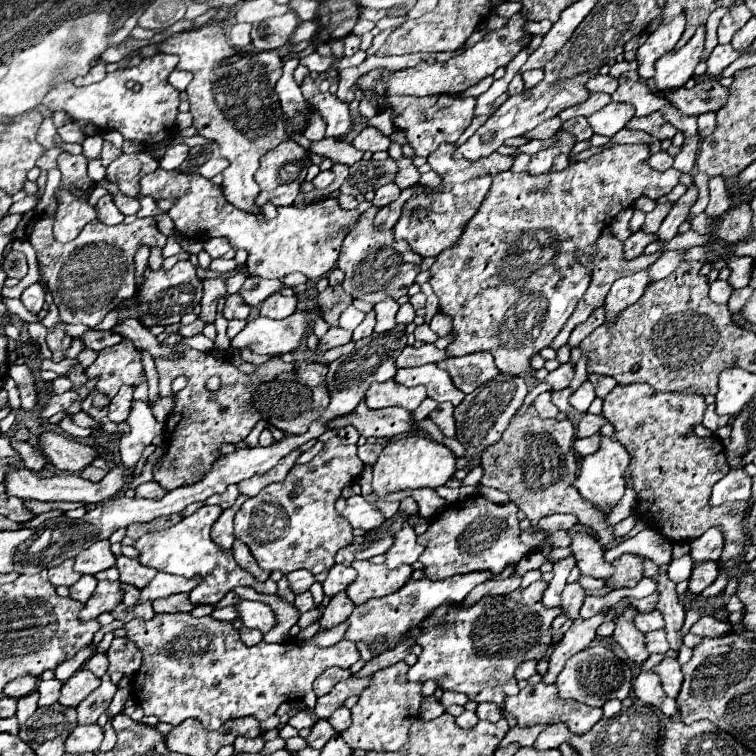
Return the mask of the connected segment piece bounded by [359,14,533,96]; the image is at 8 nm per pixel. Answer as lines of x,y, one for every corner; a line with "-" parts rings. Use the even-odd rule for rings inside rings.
515,14
507,20
507,24
499,30
489,30
473,48
451,56
447,62
435,62
435,64
417,64
415,68
399,70
399,72
389,72
389,70
373,70
367,72
365,76
359,78
361,90
375,90
381,96
389,94
407,94
407,96
429,96
437,92
463,92
469,86
475,86
479,80
485,76
491,76
499,66
507,66
529,42
531,34
523,28
525,18
521,14
-
385,78
385,80
381,80

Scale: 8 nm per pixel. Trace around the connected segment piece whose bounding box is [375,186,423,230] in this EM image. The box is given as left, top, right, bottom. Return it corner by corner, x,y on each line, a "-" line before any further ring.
421,186
405,188
393,204
387,204
387,206
379,208
379,212
377,212
377,216
375,216
375,228
377,228
377,230
391,230
393,224
397,222
399,214
401,214
401,206
403,206
415,192
419,192
419,190
423,190
423,188
421,188

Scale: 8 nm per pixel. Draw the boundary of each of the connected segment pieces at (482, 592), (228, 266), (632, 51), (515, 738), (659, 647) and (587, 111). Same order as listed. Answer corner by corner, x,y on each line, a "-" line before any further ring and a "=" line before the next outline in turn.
505,578
505,580
489,580
489,582
483,582
477,588
473,588
469,592
469,596
465,596
465,600
459,604
459,608
473,606
473,604
477,604
477,600
481,600
485,596
505,596
505,594
517,590
519,584
521,584
519,578
=
217,258
211,261
209,269
219,272
231,272
236,266
237,263
234,259
227,260
224,258
=
643,32
641,36
635,36
633,40
629,40
627,44
625,44
625,60
633,60
635,58
635,54
637,54
637,48
645,42
645,38
647,38
647,34
=
535,724
535,726
529,726
529,728
521,728
521,726
515,726
507,732
507,736
501,740
499,746
507,746
511,742
519,742
521,746
533,746
537,736
545,730
545,724
=
655,630
655,632
647,632
645,634
645,646
651,654
661,652
665,654
669,650
669,642
667,642
667,634
665,630
=
597,92
597,94
591,94
589,100
585,100
585,104
567,108
563,114
559,114
559,118
561,118
561,120
569,120
569,118
573,118
573,116
591,116
593,112
601,110
601,108
607,106
609,102
611,102
611,96
609,96
609,94

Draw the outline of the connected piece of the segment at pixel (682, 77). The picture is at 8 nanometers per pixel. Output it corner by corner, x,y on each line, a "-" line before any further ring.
697,28
695,36
677,52
669,52
661,56
655,64
653,82
657,84
659,96
683,88
687,80
693,76
697,62
701,60
701,50
705,44
705,28

